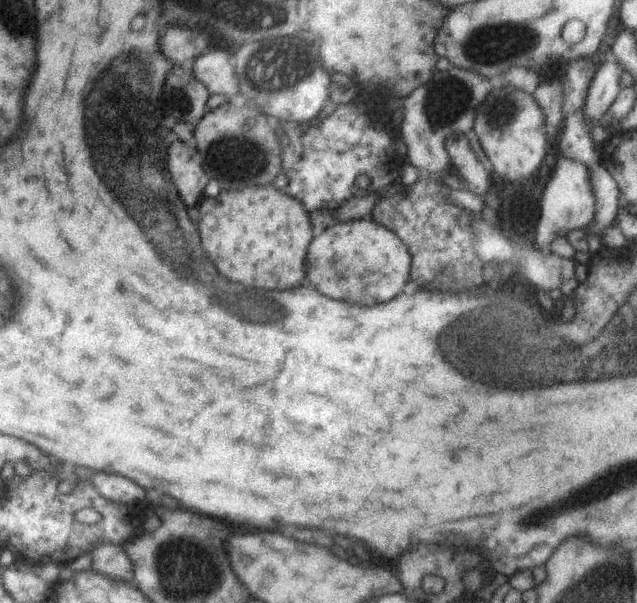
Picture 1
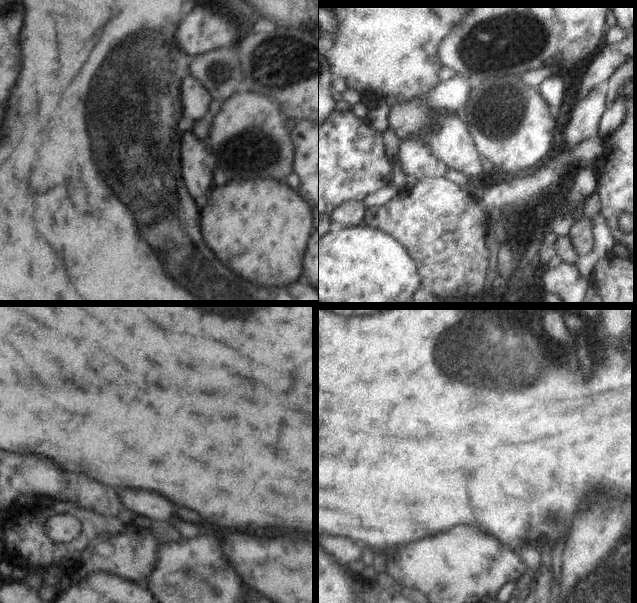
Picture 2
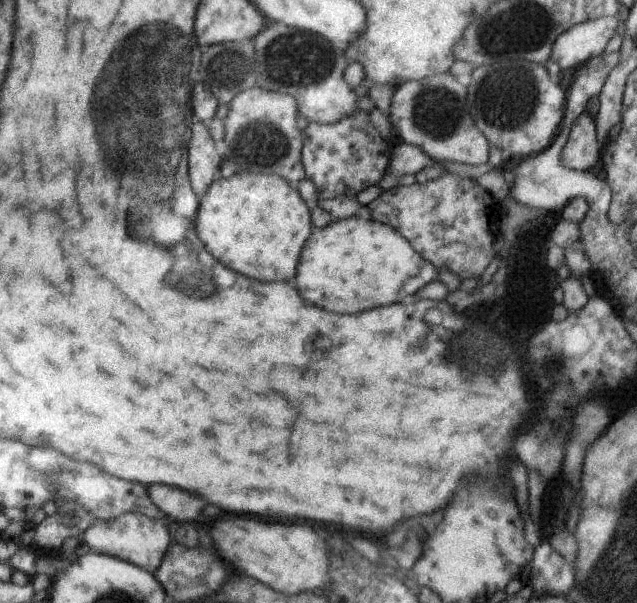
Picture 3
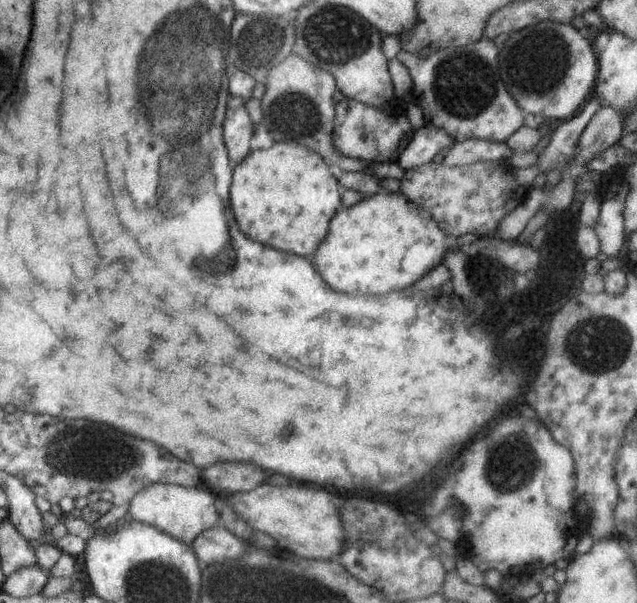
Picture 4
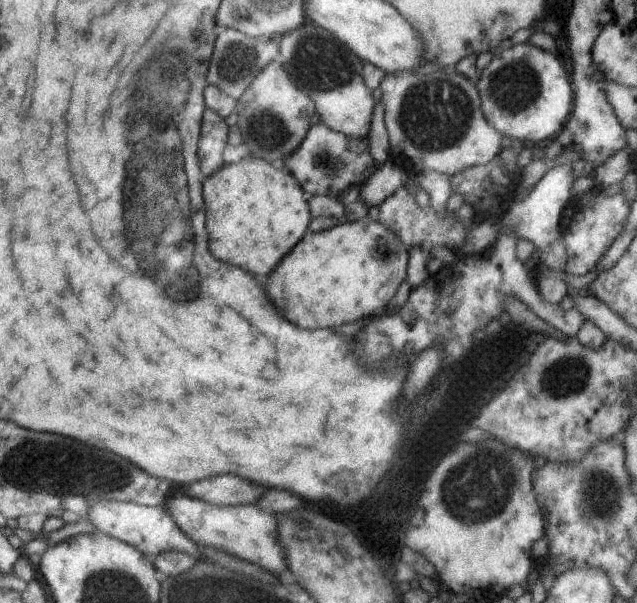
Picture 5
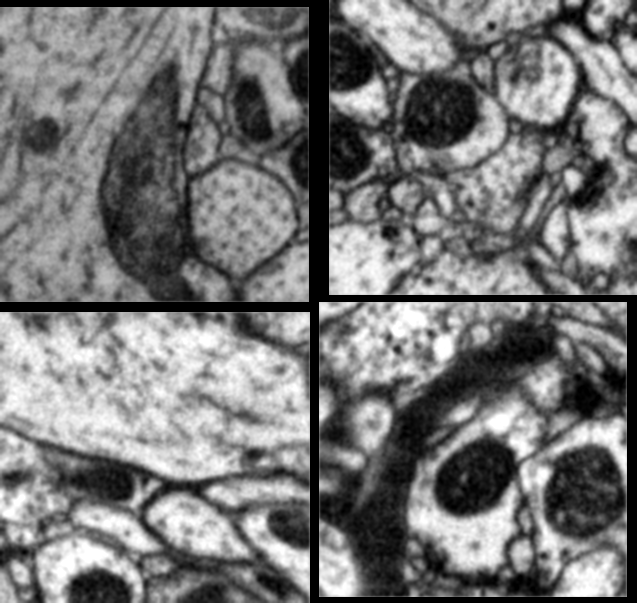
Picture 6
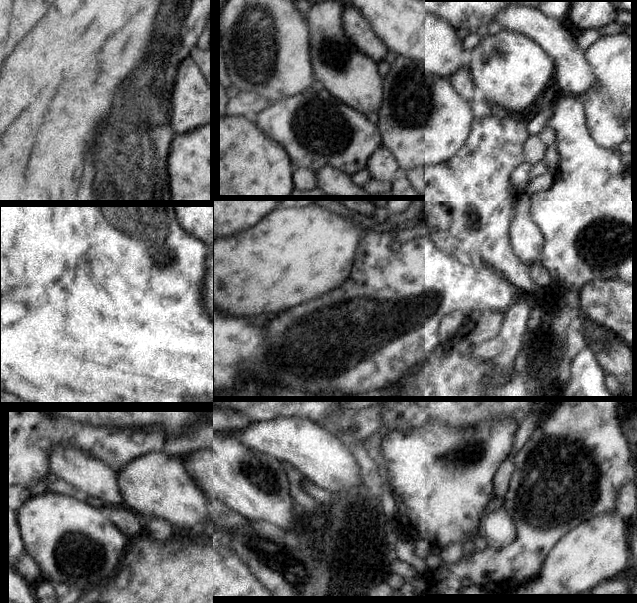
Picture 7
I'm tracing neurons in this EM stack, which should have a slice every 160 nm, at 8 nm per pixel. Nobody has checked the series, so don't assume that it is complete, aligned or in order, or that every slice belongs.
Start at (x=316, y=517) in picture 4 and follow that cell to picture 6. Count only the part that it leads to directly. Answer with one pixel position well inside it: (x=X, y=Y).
(x=191, y=523)

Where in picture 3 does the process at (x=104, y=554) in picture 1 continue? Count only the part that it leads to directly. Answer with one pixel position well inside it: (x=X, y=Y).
(x=133, y=537)

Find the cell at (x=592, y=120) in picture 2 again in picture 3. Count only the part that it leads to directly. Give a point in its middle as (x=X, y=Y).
(x=582, y=151)

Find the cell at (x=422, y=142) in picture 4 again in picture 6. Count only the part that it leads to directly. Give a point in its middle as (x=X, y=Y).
(x=361, y=204)

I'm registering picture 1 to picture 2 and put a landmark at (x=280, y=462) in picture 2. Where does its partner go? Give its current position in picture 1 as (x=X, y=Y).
(x=273, y=456)

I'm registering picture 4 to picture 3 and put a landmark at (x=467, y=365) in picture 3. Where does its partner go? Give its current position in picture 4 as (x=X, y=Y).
(x=501, y=337)

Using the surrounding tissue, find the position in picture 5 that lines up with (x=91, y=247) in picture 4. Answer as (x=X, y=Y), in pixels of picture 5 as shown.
(x=59, y=265)

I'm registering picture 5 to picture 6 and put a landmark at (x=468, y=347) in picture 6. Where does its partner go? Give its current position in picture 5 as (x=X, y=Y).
(x=478, y=353)

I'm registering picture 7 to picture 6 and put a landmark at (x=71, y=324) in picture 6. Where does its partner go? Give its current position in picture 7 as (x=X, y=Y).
(x=59, y=288)

